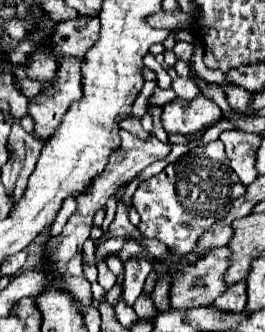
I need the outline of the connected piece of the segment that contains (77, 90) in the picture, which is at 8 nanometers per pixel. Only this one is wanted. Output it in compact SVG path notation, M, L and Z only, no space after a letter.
M63 58L59 64L57 90L49 90L49 94L39 94L29 102L27 114L33 118L33 136L41 142L53 136L53 130L61 124L69 106L83 96L81 88L81 66L83 60Z

